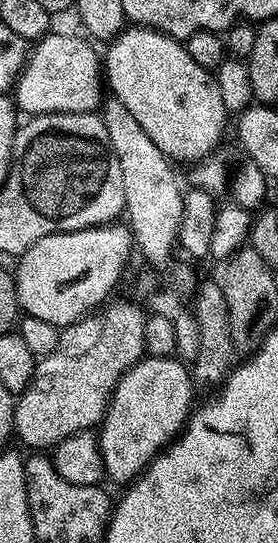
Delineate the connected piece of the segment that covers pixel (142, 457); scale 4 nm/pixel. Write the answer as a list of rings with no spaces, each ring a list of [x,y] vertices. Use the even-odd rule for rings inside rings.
[[[144,355],[132,369],[125,371],[125,375],[111,393],[107,414],[103,416],[97,429],[99,450],[103,452],[103,471],[108,482],[116,481],[119,487],[123,487],[134,481],[150,465],[153,458],[162,453],[182,433],[193,408],[191,389],[193,390],[193,382],[188,366],[174,355],[170,357]]]

